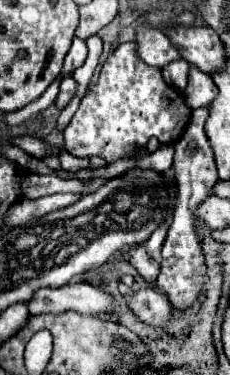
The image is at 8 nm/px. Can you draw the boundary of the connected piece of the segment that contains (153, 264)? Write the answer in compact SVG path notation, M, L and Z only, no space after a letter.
M134 246L134 250L128 250L124 254L124 258L138 270L138 274L156 284L156 278L158 278L158 270L160 270L160 264L146 252L146 246Z

